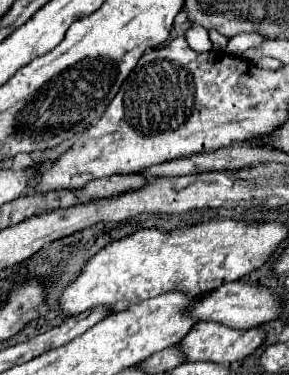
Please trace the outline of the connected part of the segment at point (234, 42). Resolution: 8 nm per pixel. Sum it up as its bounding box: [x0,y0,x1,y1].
[227,33,263,57]

